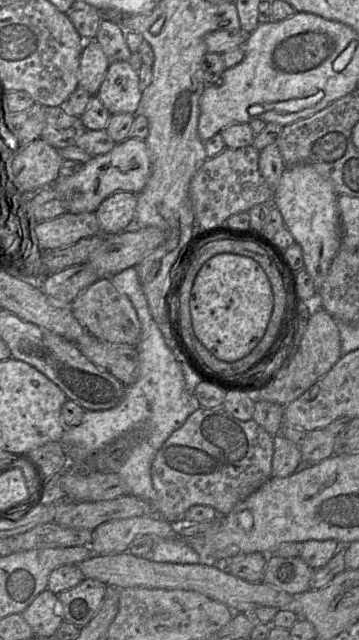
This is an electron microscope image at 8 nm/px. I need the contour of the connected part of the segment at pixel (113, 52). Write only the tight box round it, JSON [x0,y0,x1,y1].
[95,18,131,63]

